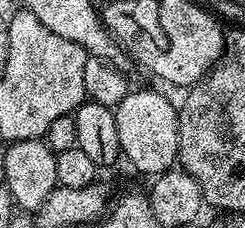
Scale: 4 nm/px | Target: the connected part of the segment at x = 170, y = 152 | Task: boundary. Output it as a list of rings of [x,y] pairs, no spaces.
[[[143,88],[128,92],[127,97],[115,109],[117,138],[120,153],[147,178],[170,172],[179,159],[179,114],[176,105],[170,104],[159,92]]]

